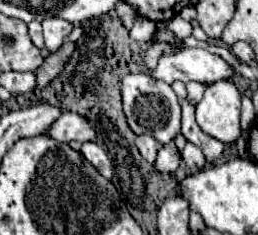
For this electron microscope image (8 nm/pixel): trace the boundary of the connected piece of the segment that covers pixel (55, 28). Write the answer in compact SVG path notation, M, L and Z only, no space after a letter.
M45 18L43 20L43 38L45 38L45 48L53 54L57 52L65 38L71 34L73 26L67 22L67 20L61 20L61 18Z

